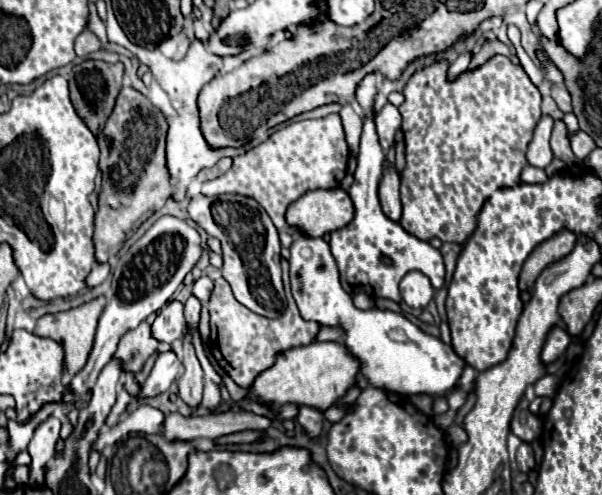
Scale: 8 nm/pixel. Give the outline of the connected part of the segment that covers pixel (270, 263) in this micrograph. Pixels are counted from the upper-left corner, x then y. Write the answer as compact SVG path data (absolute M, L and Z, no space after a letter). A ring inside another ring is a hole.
M220 194L214 198L208 196L192 198L188 214L210 236L222 242L222 256L224 256L222 276L230 284L234 298L248 310L264 318L278 318L286 310L282 272L280 272L280 240L276 226L266 214L266 210L254 198L240 194ZM216 208L220 212L212 214L212 210Z

